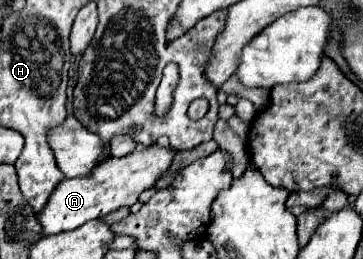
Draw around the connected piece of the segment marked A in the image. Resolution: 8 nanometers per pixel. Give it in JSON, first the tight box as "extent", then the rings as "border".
{"extent":[38,144,176,236],"border":[[[150,144],[144,150],[140,152],[134,150],[122,158],[116,158],[116,156],[106,158],[100,166],[96,166],[96,172],[92,172],[92,176],[64,178],[52,192],[44,212],[38,214],[38,222],[42,224],[44,236],[74,230],[84,222],[102,218],[122,206],[130,208],[132,204],[138,202],[138,196],[144,190],[154,188],[154,184],[168,172],[174,158],[176,158],[176,150],[172,146],[164,148],[158,144]]]}

